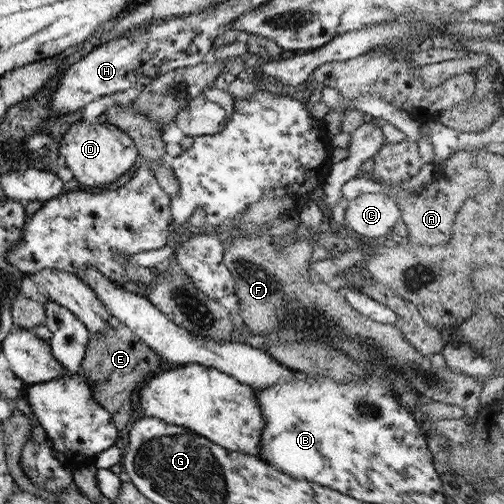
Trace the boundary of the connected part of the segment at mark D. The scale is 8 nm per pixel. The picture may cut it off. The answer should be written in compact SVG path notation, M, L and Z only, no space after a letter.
M78 116L59 142L60 155L64 156L66 166L80 184L93 190L106 186L130 172L139 156L131 136L113 124L98 119L91 124L81 121Z

